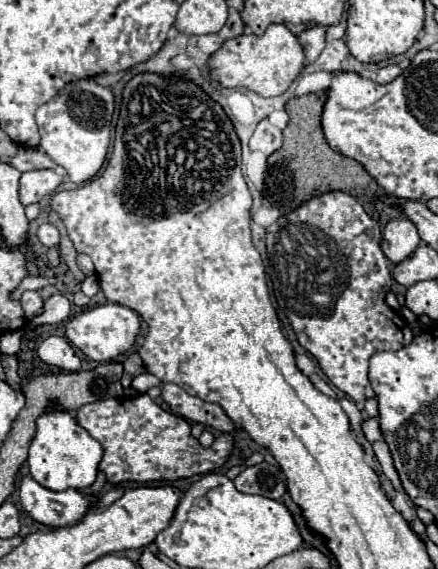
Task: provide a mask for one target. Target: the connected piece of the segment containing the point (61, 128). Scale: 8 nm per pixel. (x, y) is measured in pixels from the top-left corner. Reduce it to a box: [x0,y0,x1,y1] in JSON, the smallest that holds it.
[36,79,112,183]

